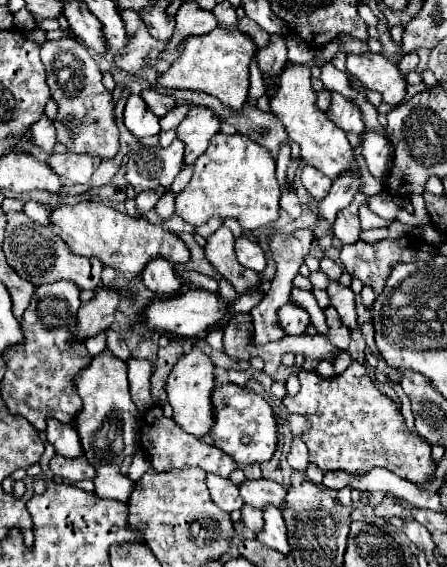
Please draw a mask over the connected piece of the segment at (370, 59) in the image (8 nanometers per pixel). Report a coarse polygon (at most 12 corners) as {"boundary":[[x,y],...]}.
{"boundary":[[347,54],[347,70],[387,104],[401,104],[405,78],[383,54]]}

